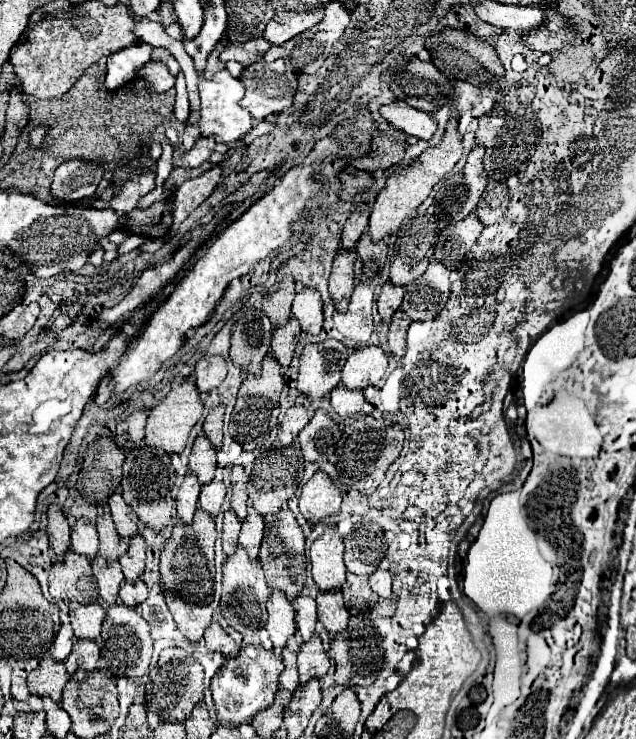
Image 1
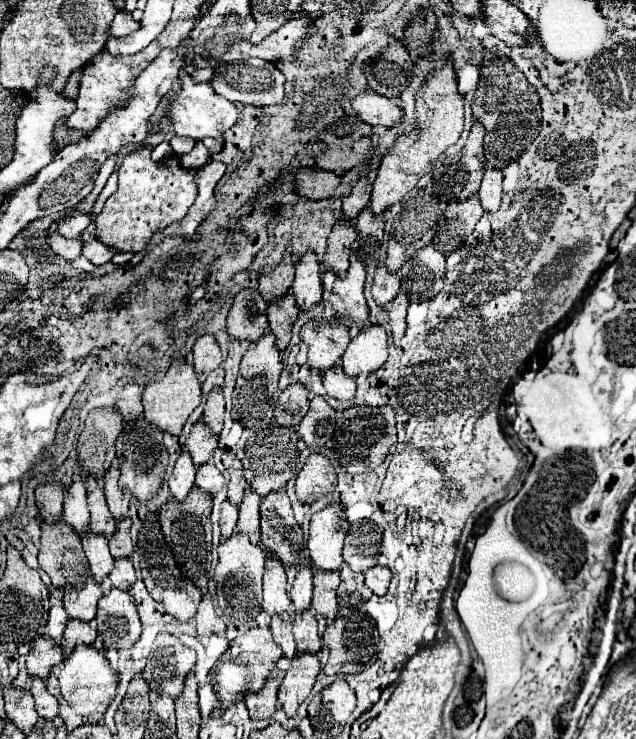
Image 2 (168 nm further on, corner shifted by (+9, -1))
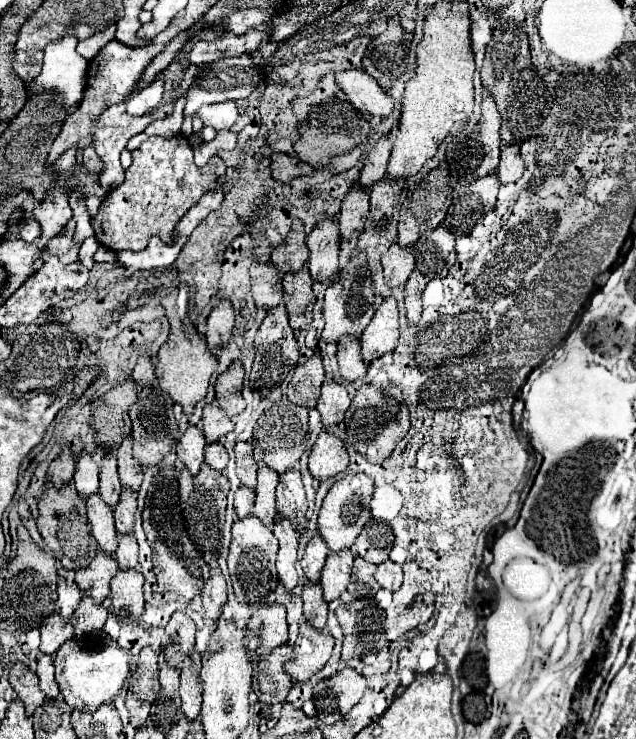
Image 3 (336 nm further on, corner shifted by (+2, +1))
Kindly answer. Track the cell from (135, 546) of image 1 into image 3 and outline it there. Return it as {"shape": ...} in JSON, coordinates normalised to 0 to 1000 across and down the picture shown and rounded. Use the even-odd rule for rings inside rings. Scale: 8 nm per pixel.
{"shape":[[[193,658],[187,682],[181,687],[181,712],[187,720],[209,720],[212,693],[215,693],[215,668]]]}

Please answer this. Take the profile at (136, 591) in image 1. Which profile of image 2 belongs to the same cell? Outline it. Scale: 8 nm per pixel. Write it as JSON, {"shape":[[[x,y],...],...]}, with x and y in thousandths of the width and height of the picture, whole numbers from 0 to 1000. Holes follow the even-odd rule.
{"shape":[[[186,755],[179,771],[173,774],[173,788],[179,796],[186,798],[204,798],[208,790],[214,788],[214,777],[211,777],[211,766],[204,760],[204,755]]]}

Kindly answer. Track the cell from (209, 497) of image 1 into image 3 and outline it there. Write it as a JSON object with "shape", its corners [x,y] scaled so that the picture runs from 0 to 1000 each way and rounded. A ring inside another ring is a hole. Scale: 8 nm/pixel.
{"shape":[[[335,598],[335,601],[325,601],[322,604],[322,625],[329,631],[335,631],[338,636],[354,636],[357,631],[357,609],[351,606],[347,598]]]}

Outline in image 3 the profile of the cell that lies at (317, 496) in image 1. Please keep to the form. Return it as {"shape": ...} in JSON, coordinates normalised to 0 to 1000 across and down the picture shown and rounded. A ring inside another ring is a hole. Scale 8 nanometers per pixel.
{"shape":[[[508,582],[498,590],[498,598],[492,601],[486,614],[489,641],[502,650],[524,647],[536,641],[546,631],[549,631],[549,614],[546,614],[542,598]]]}

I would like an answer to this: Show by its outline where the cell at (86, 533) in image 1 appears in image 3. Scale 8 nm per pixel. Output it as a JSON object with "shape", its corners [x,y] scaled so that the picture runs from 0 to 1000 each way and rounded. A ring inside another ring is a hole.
{"shape":[[[131,612],[121,620],[121,633],[118,633],[115,655],[118,655],[121,666],[127,666],[131,674],[137,674],[140,668],[153,666],[153,660],[156,660],[156,631],[143,620],[143,614]]]}

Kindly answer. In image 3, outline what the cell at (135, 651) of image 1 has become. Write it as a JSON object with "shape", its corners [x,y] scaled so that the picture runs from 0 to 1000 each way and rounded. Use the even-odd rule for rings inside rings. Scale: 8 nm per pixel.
{"shape":[[[212,769],[187,771],[175,785],[178,828],[190,842],[212,842],[225,831],[225,777]]]}

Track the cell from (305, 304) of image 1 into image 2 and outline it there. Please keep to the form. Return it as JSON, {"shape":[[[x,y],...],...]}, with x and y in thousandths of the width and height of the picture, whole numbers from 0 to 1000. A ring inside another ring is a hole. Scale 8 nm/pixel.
{"shape":[[[491,341],[478,344],[478,349],[465,357],[465,376],[459,384],[459,401],[472,422],[484,422],[487,417],[506,409],[506,382],[503,382],[503,360]]]}

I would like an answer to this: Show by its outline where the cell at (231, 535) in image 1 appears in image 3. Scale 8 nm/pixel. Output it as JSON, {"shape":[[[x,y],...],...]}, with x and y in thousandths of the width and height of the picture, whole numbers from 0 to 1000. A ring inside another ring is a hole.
{"shape":[[[379,658],[373,666],[369,666],[369,693],[373,698],[385,698],[395,693],[398,687],[398,679],[401,679],[401,663],[388,660],[388,658]]]}

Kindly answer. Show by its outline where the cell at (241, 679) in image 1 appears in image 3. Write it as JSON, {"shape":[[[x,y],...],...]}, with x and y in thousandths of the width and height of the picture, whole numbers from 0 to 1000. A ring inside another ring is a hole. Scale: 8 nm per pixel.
{"shape":[[[426,817],[410,825],[404,834],[404,844],[410,850],[410,858],[392,858],[388,861],[388,874],[392,882],[401,890],[420,888],[429,877],[442,874],[451,869],[451,839],[448,839],[448,823],[445,817]]]}

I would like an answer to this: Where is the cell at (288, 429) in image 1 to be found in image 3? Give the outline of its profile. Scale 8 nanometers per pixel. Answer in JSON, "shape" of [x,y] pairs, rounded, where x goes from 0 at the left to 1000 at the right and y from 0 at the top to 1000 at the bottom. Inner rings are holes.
{"shape":[[[495,476],[483,490],[467,493],[461,512],[451,525],[451,536],[458,544],[483,552],[495,552],[505,530],[505,520],[511,514],[511,498],[505,479]]]}

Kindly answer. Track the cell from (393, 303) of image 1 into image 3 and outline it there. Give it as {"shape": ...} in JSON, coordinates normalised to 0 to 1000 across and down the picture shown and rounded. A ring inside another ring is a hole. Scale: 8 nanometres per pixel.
{"shape":[[[624,327],[615,330],[615,336],[599,346],[605,382],[615,390],[634,390],[643,371],[653,365],[653,338],[649,333],[627,333]]]}

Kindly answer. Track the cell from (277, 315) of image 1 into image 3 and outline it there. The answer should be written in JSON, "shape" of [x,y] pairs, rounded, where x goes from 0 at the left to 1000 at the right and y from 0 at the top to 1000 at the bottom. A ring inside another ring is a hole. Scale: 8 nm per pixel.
{"shape":[[[464,298],[458,306],[458,314],[445,325],[445,330],[439,330],[429,338],[429,344],[426,344],[429,357],[436,357],[436,363],[445,363],[445,365],[470,365],[483,355],[480,319],[483,317],[480,317],[476,300]]]}

